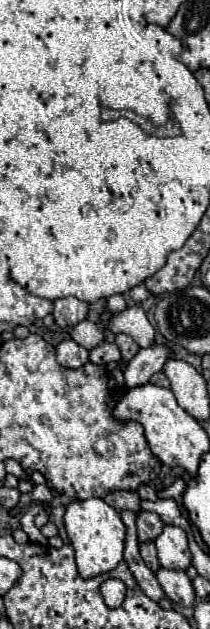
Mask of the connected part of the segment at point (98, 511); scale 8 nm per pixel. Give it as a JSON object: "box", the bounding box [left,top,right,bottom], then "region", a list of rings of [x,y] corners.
{"box":[64,499,124,579],"region":[[[84,499],[84,501],[70,501],[64,513],[64,527],[66,535],[76,551],[76,565],[84,579],[110,571],[122,561],[124,553],[124,523],[120,513],[106,505],[102,499]]]}

